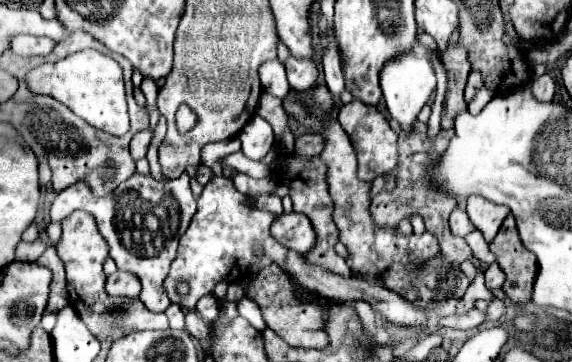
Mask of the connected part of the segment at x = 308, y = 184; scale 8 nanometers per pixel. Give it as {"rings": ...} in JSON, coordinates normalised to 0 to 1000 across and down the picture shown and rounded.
{"rings":[[[500,423],[500,434],[493,445],[497,445],[497,461],[493,461],[497,494],[493,494],[493,506],[503,517],[503,539],[514,561],[514,583],[531,588],[545,610],[545,627],[552,638],[552,677],[542,688],[538,710],[545,715],[545,727],[559,727],[559,732],[573,738],[577,749],[587,749],[594,760],[612,760],[612,738],[584,693],[584,677],[594,660],[591,660],[591,627],[580,605],[584,555],[580,555],[573,500],[570,500],[570,450],[559,439],[559,428],[549,428],[545,439],[528,439],[517,423]]]}

